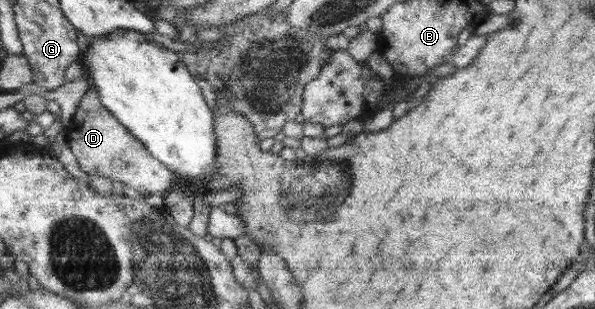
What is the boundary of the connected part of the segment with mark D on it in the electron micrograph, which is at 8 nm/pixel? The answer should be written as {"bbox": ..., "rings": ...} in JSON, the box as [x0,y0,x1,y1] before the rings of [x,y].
{"bbox":[66,85,177,196],"rings":[[[92,85],[83,96],[73,117],[73,123],[67,127],[66,137],[82,171],[88,175],[99,175],[112,181],[120,181],[143,196],[161,196],[171,189],[173,179],[177,175],[159,161],[148,147],[145,147],[145,144],[104,106],[96,85]]]}

